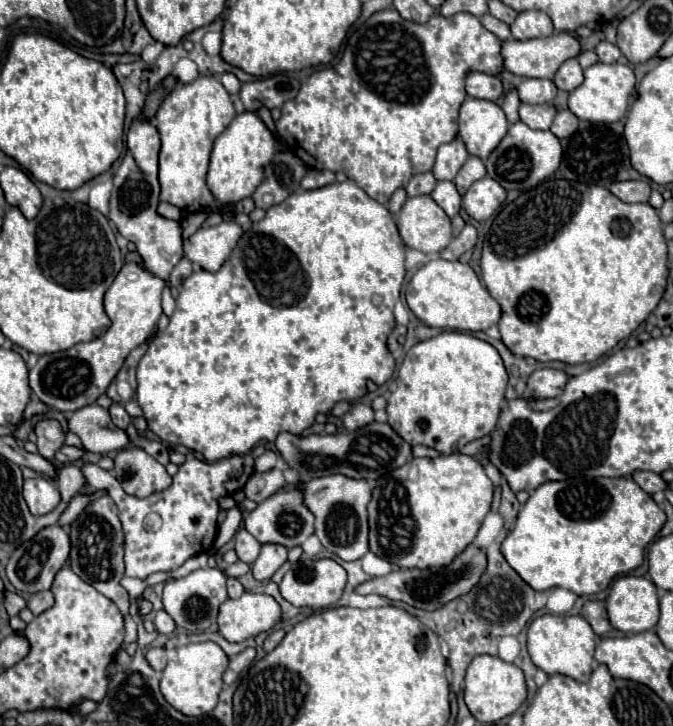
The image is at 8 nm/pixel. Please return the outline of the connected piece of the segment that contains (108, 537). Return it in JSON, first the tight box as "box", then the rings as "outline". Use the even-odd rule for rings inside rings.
{"box":[70,495,136,649],"outline":[[[102,495],[90,505],[86,505],[86,509],[70,525],[70,541],[72,541],[72,551],[70,551],[72,571],[88,585],[92,585],[96,591],[112,599],[122,611],[126,621],[126,639],[122,643],[122,649],[126,649],[130,641],[136,641],[136,623],[128,615],[128,593],[120,585],[120,579],[124,577],[124,531],[118,519],[116,503],[108,495]]]}

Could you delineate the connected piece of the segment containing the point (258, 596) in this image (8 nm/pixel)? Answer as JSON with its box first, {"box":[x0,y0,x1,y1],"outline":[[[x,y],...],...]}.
{"box":[218,591,280,643],"outline":[[[246,591],[238,599],[226,599],[218,611],[218,631],[232,643],[242,643],[270,631],[278,621],[280,605],[264,593]]]}

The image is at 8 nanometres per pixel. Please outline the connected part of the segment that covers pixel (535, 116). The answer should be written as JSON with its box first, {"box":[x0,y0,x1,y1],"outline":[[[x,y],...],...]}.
{"box":[518,103,556,129],"outline":[[[552,103],[544,105],[520,105],[518,109],[520,119],[530,127],[530,129],[550,129],[552,119],[556,115],[556,109]]]}

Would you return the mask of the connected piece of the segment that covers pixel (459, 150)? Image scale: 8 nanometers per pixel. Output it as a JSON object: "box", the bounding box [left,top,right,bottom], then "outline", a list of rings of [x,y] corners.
{"box":[432,139,468,181],"outline":[[[454,139],[454,141],[442,145],[438,149],[436,163],[432,169],[436,181],[452,181],[466,159],[468,159],[468,151],[460,139]]]}

